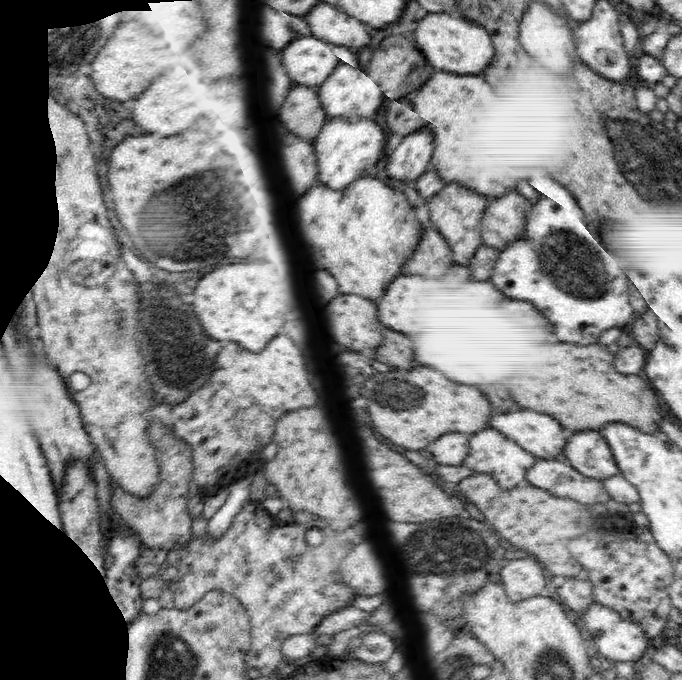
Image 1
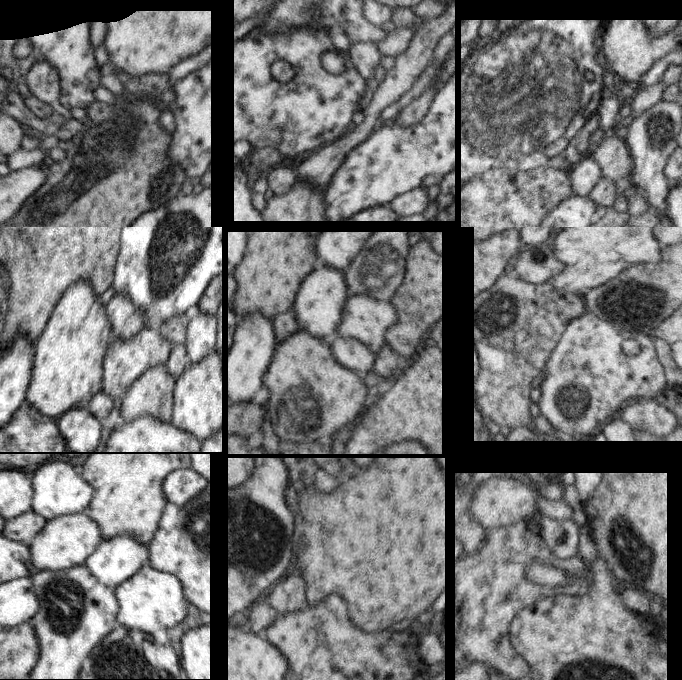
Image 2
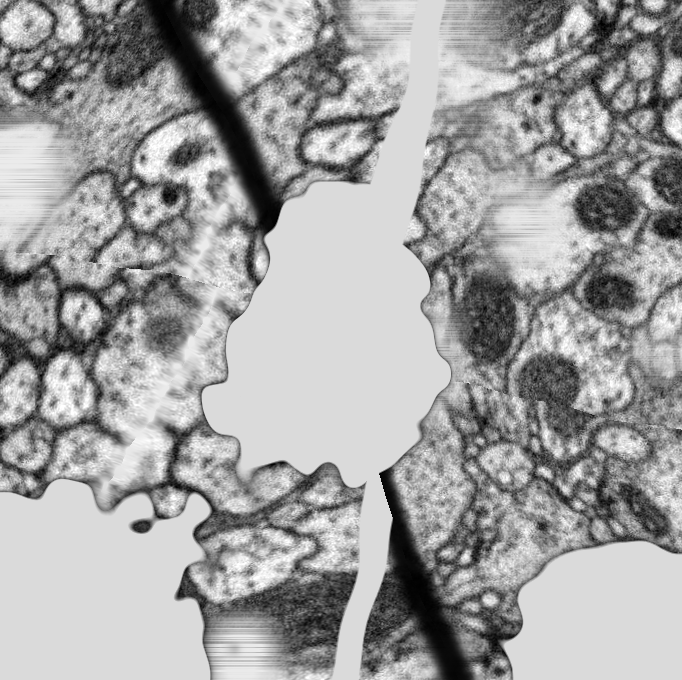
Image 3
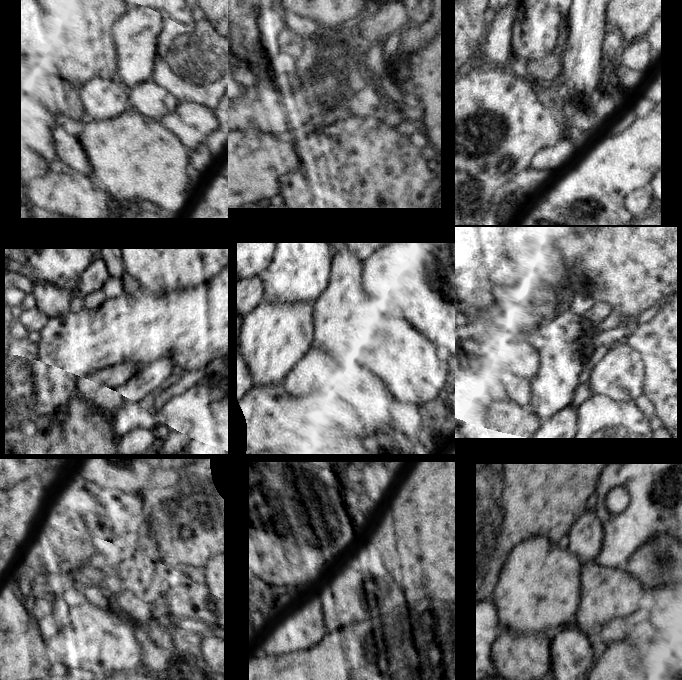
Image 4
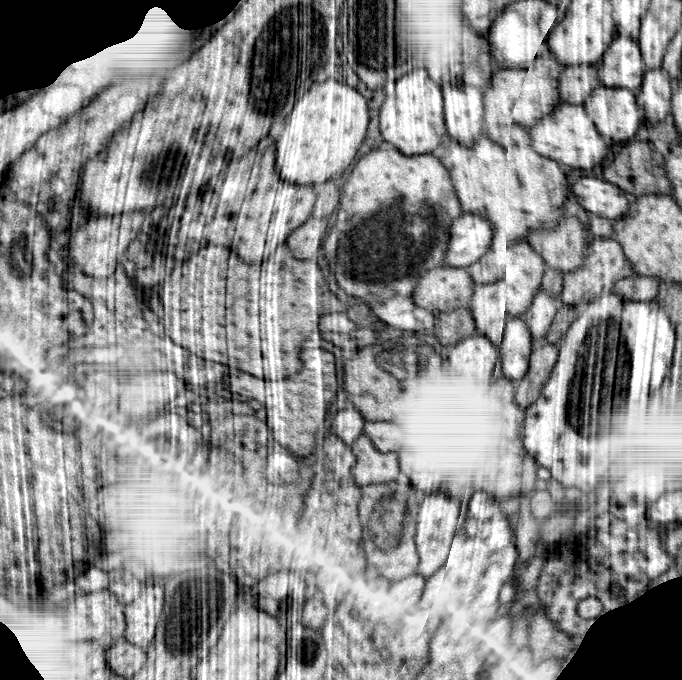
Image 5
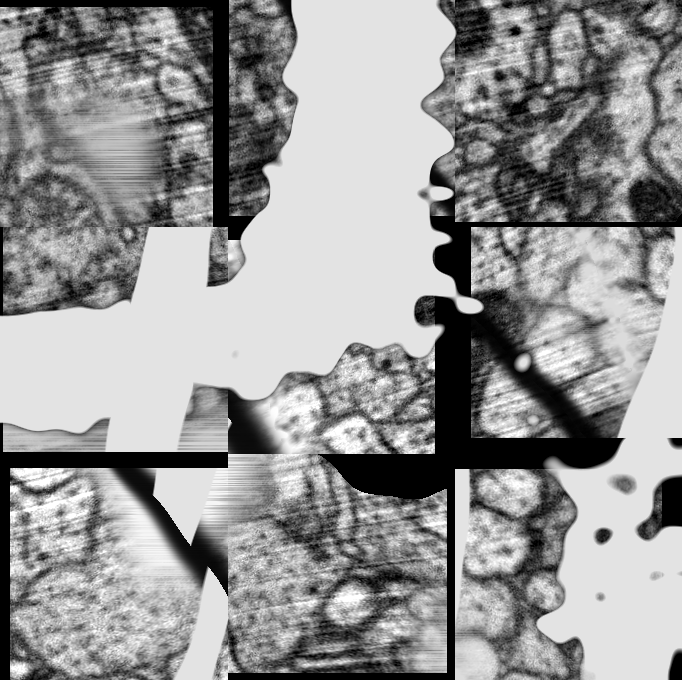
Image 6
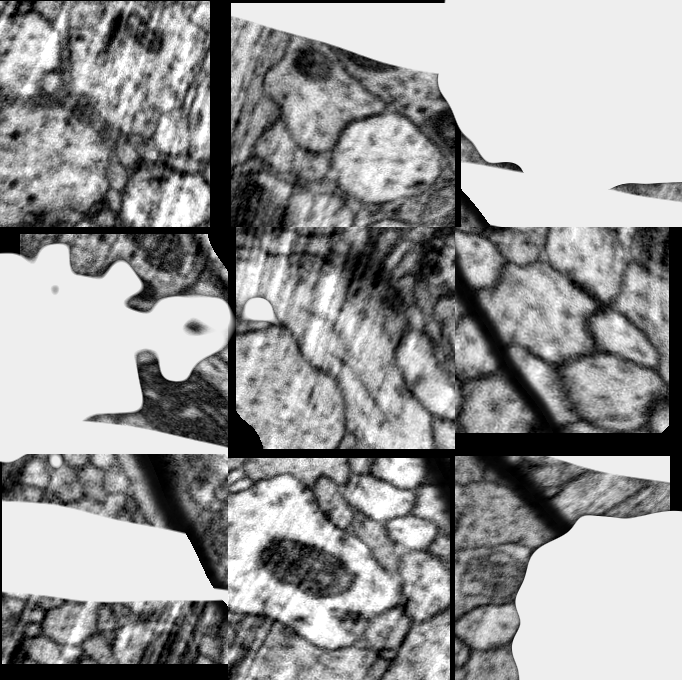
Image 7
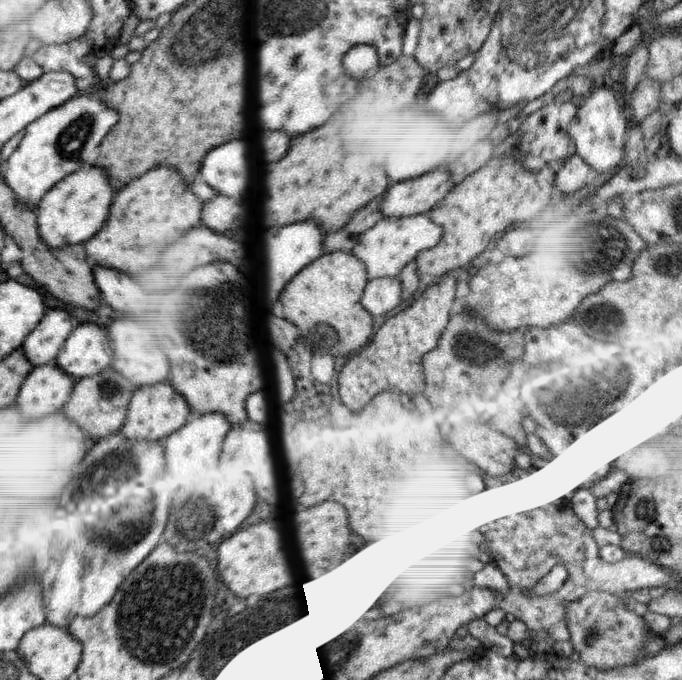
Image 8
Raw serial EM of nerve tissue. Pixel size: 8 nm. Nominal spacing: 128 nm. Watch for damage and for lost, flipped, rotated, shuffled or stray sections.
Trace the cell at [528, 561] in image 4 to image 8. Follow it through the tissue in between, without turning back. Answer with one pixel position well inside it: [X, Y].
[151, 213]

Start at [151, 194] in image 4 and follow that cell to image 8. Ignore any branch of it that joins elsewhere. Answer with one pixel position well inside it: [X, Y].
[323, 304]

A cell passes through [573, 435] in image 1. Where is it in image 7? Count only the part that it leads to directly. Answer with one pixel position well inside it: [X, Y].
[486, 626]

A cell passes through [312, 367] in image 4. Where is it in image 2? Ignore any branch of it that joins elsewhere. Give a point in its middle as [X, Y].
[119, 557]

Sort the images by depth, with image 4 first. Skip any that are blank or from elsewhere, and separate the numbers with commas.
4, 7, 6, 5, 2, 1, 3, 8

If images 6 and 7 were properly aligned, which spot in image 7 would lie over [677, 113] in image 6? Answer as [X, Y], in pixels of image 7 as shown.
[293, 378]

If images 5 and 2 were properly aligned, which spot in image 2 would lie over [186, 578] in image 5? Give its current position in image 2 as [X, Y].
[624, 328]

